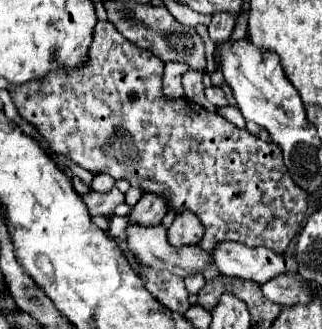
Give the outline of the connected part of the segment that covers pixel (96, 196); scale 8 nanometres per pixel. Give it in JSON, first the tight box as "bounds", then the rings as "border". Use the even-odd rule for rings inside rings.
{"bounds":[81,187,125,217],"border":[[[113,187],[109,193],[89,191],[89,193],[83,195],[81,199],[83,199],[83,203],[87,205],[91,217],[97,217],[97,215],[109,217],[109,215],[113,215],[113,209],[115,209],[119,203],[123,203],[125,195],[123,195],[117,187]]]}

